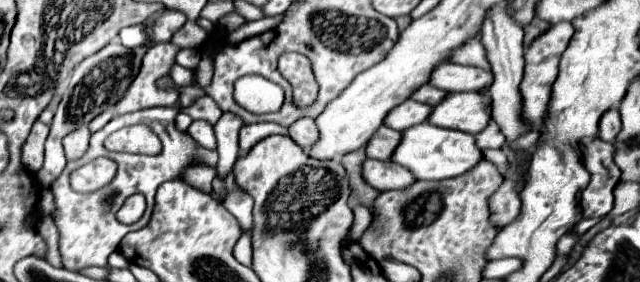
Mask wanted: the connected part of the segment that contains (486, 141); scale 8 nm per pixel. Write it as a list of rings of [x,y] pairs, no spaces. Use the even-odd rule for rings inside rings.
[[[493,118],[489,120],[489,124],[487,124],[485,130],[481,130],[481,132],[475,134],[475,144],[479,148],[501,148],[503,142],[505,142],[505,136],[503,136],[499,124]]]

